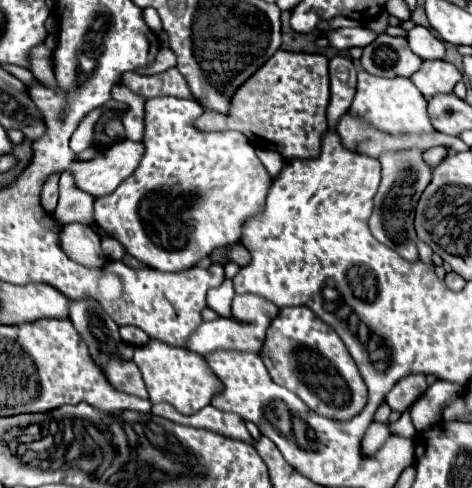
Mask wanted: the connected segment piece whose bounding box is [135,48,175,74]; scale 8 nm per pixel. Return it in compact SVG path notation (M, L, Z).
M161 48L155 56L155 60L151 62L151 66L147 68L139 68L135 70L137 74L159 74L163 70L169 70L171 66L175 66L175 54L169 48Z

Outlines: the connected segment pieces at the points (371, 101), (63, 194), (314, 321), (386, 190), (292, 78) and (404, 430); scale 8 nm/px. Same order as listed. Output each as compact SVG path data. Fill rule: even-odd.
M361 70L357 76L357 94L349 112L359 114L383 132L433 132L427 116L427 100L409 78L377 78Z
M63 172L59 180L59 204L53 212L55 222L59 226L67 226L69 222L93 224L91 214L93 198L75 186L71 172Z
M307 306L279 310L279 316L275 316L271 328L267 330L261 360L279 386L297 394L321 416L349 420L367 404L365 382L347 348L335 330L317 318Z
M409 150L409 152L387 152L379 156L381 162L381 186L375 196L375 210L369 220L371 234L391 250L395 250L405 260L417 260L417 236L413 228L415 206L431 182L431 166L423 160L423 150Z
M277 50L265 66L261 66L253 78L249 78L231 98L231 112L227 116L217 112L203 114L203 130L237 130L243 132L255 148L275 150L283 154L285 160L293 158L317 158L321 152L321 136L327 132L327 104L329 104L329 74L327 58L321 54L303 54L303 52L285 52Z
M403 412L401 414L401 418L397 420L397 422L391 422L391 434L397 434L397 436L403 436L403 438L415 438L415 434L417 434L417 430L415 430L415 426L413 426L413 422L411 422L411 416L409 416L409 412Z

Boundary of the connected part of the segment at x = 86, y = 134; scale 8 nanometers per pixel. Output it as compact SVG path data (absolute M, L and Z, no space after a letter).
M101 108L89 112L89 114L83 118L83 122L79 124L79 128L75 130L75 134L73 134L73 152L75 152L75 154L81 152L81 150L85 150L85 148L93 142L93 134L95 134L93 128L95 128L101 112L103 112Z

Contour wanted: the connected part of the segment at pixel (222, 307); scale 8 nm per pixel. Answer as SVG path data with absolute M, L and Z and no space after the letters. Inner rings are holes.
M225 280L219 288L207 292L207 306L213 312L217 312L219 316L231 316L231 300L233 300L233 296L235 296L233 282L231 280Z

